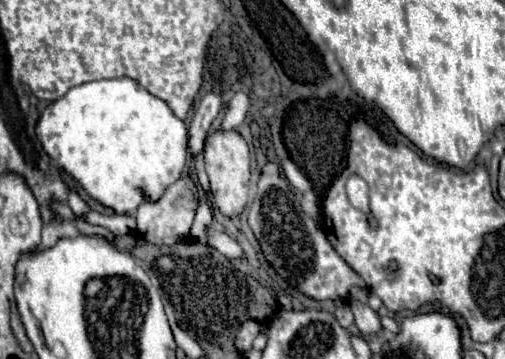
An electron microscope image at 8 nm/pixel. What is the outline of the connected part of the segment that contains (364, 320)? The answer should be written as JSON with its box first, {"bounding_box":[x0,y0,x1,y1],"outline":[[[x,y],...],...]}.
{"bounding_box":[349,288,381,336],"outline":[[[351,288],[349,292],[349,302],[351,302],[351,310],[355,314],[355,326],[359,328],[361,334],[371,334],[377,336],[381,332],[381,322],[377,318],[377,312],[373,312],[367,304],[367,290],[361,288]]]}

